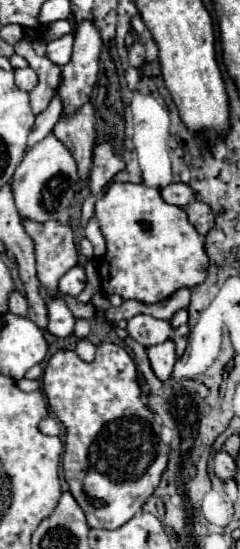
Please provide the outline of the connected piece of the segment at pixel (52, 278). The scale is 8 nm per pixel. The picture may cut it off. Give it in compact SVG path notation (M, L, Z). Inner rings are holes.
M22 219L26 233L32 237L36 247L36 269L38 279L48 287L50 297L58 297L58 281L66 271L78 265L78 251L74 245L74 233L68 225L58 221L32 223Z

